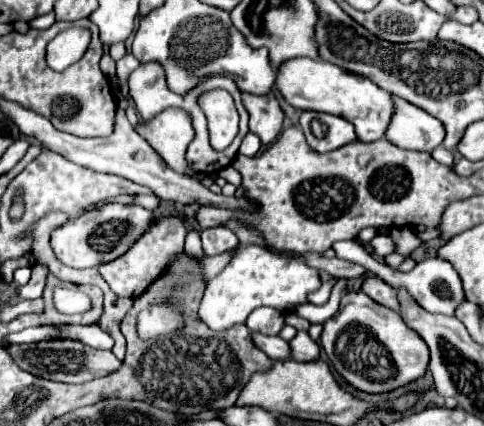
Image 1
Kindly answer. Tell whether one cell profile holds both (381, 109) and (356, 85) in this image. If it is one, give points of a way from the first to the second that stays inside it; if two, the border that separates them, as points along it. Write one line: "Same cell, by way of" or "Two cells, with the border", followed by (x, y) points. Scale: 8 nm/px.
Same cell, by way of (367, 100)

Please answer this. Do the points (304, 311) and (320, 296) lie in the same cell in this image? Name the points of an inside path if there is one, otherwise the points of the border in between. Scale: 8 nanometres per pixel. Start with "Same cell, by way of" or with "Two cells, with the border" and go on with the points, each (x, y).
Two cells, with the border (309, 302), (316, 305), (327, 303), (337, 278)

